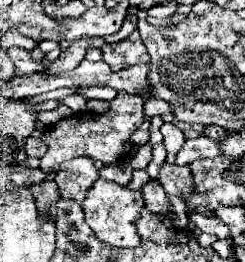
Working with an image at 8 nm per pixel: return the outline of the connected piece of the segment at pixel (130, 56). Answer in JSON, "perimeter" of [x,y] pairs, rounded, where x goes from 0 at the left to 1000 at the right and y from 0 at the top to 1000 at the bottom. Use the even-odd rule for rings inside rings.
{"perimeter":[[[543,118],[518,149],[486,156],[486,164],[429,164],[412,179],[420,195],[420,233],[461,263],[510,263],[535,248],[576,248],[576,240],[608,240],[608,202],[567,141],[567,118]]]}

